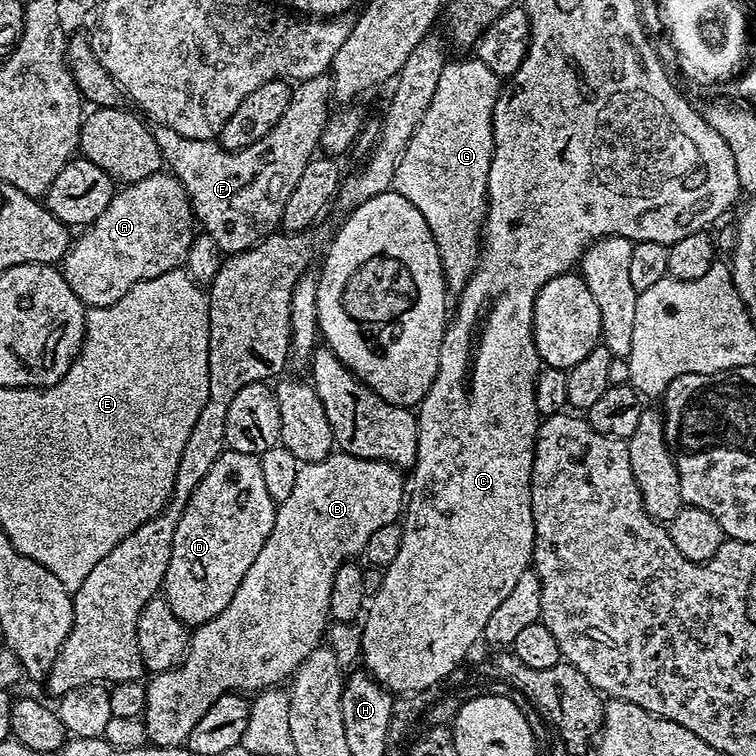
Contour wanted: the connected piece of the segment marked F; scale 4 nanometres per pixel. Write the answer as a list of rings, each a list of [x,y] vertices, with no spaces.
[[[325,74],[299,81],[292,89],[290,106],[286,106],[285,113],[278,120],[278,126],[274,126],[274,130],[270,130],[266,138],[254,142],[254,146],[246,146],[237,152],[228,151],[215,139],[186,138],[178,134],[178,130],[170,130],[170,126],[156,124],[152,128],[167,171],[175,176],[188,192],[199,227],[207,236],[214,238],[221,253],[245,252],[246,249],[261,244],[267,236],[273,235],[280,228],[280,219],[286,210],[290,194],[294,194],[294,186],[298,186],[298,178],[302,178],[306,166],[320,148],[324,127],[334,108],[333,100],[331,75]]]

